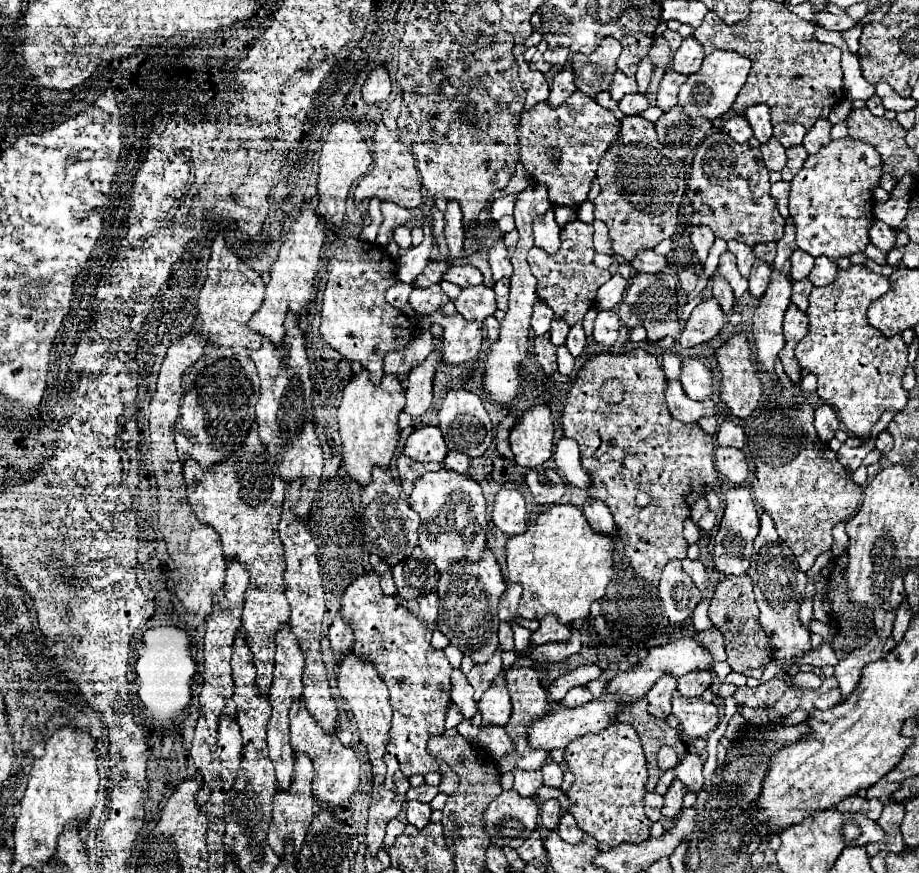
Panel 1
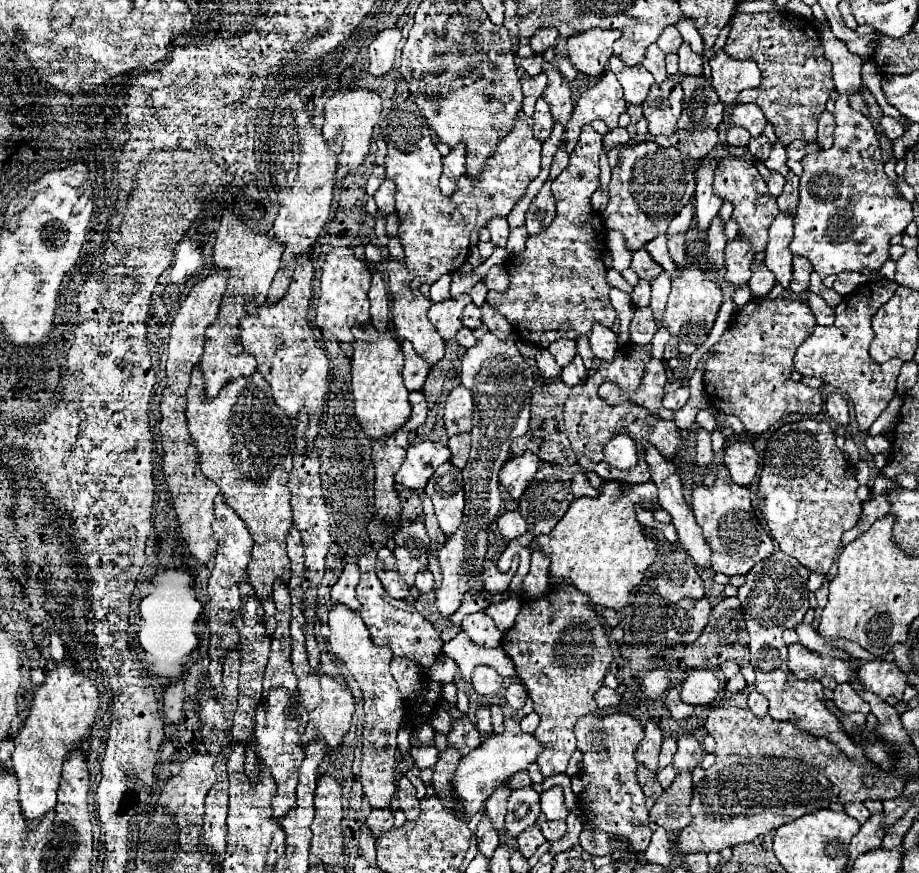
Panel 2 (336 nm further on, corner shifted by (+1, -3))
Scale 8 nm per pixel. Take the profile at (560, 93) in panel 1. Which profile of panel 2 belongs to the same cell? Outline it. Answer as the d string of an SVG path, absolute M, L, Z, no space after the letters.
M542 97L536 101L536 111L534 111L532 119L534 119L534 125L532 125L534 137L536 137L540 143L544 143L544 141L550 137L554 123L552 123L550 107L548 107L548 103L546 103Z

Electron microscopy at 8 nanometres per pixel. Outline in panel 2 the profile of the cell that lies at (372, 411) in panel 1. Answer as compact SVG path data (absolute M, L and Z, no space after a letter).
M356 325L354 327L354 355L351 358L352 393L354 393L354 409L356 417L366 431L366 435L376 441L380 437L392 435L398 431L410 417L408 391L402 383L402 345L400 341L388 333L376 333L372 325Z

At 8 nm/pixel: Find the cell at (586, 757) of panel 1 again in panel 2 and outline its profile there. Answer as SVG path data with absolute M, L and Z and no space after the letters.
M594 713L582 715L576 723L578 751L584 755L580 779L584 791L578 797L580 813L586 817L586 825L606 831L610 837L626 837L636 853L648 847L652 831L648 827L648 809L644 807L644 793L636 781L634 751L644 739L644 727L638 719L626 713L610 713L596 717Z

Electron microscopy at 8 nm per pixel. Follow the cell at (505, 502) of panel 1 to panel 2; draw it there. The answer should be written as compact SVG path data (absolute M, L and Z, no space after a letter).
M504 511L504 513L496 519L496 523L498 523L500 533L502 533L508 541L512 541L512 539L516 539L516 537L520 537L520 535L526 533L526 521L524 521L524 517L522 517L518 511Z

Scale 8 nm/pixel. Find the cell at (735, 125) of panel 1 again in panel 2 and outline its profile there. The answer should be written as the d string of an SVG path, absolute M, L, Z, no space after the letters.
M730 127L730 129L728 129L728 145L746 147L748 141L750 141L750 133L744 131L742 127Z

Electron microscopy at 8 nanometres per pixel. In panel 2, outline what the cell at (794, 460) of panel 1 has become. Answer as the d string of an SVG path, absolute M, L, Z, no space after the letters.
M802 417L796 423L782 425L770 437L768 447L764 451L764 467L756 495L770 537L778 543L780 551L798 559L806 569L814 573L828 573L828 569L832 567L842 533L852 529L862 513L862 503L856 497L856 489L858 481L854 477L854 467L844 459L842 451L836 447L834 429L830 423L812 417Z

